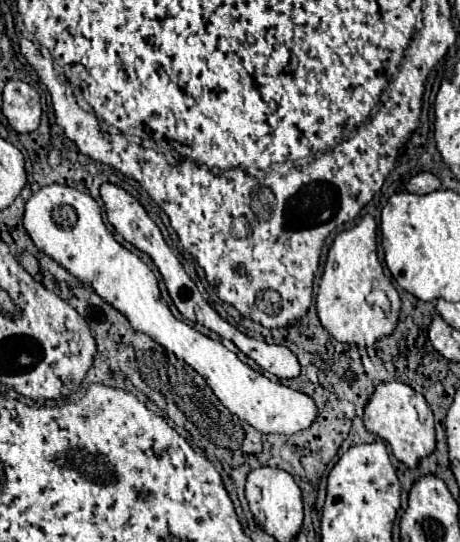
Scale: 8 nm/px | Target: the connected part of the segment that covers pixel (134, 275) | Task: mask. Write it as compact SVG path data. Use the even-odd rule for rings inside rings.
M65 185L43 187L27 201L23 225L39 251L55 259L83 285L93 287L99 297L129 319L135 331L145 333L155 343L175 353L175 357L191 365L207 381L217 399L241 421L261 433L287 437L313 425L317 419L317 405L309 395L293 391L279 381L269 381L265 375L241 363L221 341L213 341L173 317L169 305L161 299L157 277L135 253L123 249L115 241L107 231L101 219L101 209L93 197Z

